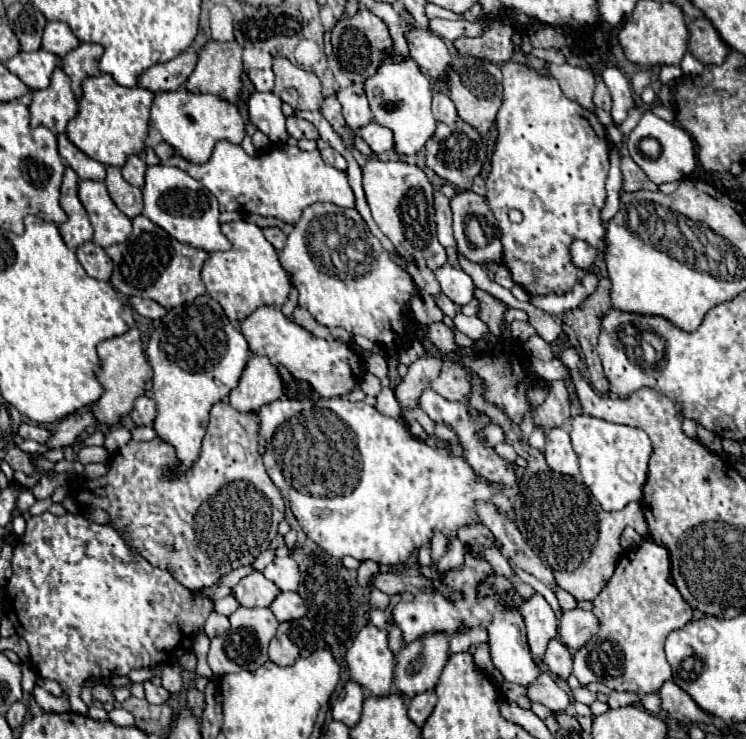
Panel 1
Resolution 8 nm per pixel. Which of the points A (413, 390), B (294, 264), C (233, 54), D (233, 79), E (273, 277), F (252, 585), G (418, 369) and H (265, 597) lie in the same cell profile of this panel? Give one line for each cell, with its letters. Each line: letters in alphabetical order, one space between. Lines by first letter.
A G
B
C D
E
F H

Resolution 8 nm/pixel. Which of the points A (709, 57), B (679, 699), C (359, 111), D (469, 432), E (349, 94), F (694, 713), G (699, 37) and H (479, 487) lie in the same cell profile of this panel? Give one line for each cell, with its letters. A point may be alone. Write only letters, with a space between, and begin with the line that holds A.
A G
B F
C E
D
H

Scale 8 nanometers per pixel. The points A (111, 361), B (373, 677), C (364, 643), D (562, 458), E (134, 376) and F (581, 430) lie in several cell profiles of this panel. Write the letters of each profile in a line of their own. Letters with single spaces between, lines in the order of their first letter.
A E
B C
D
F

